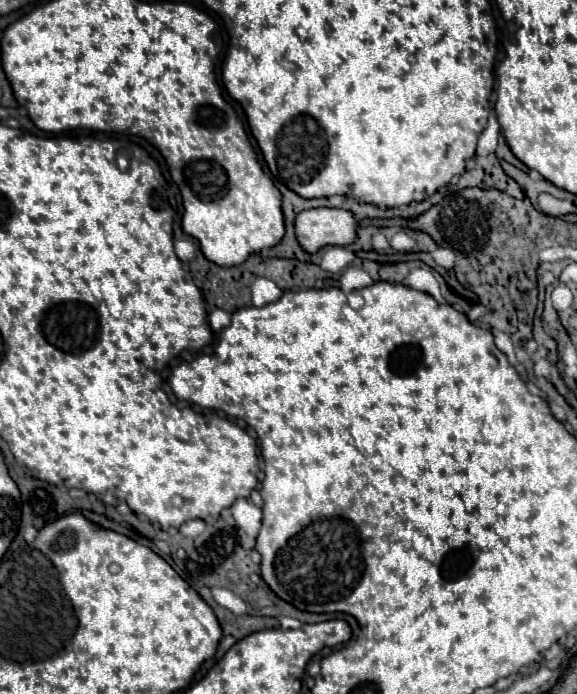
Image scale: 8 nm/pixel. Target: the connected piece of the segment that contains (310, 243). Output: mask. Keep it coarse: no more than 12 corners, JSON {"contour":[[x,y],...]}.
{"contour":[[308,209],[296,235],[308,253],[352,245],[358,221],[346,209]]}

